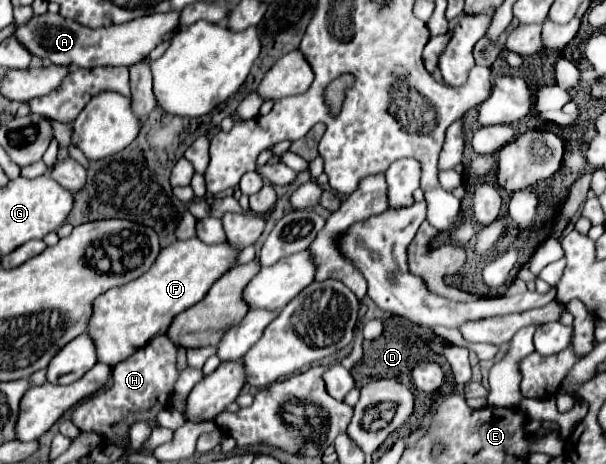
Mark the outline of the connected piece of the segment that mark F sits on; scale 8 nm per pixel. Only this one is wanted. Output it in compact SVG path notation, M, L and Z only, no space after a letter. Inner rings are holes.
M198 238L176 240L160 252L154 268L146 274L98 296L94 300L94 314L88 326L88 334L96 342L98 360L114 366L132 356L138 348L144 348L154 336L166 334L174 316L198 304L212 284L236 264L238 256L240 250L228 240L222 244L206 244Z

